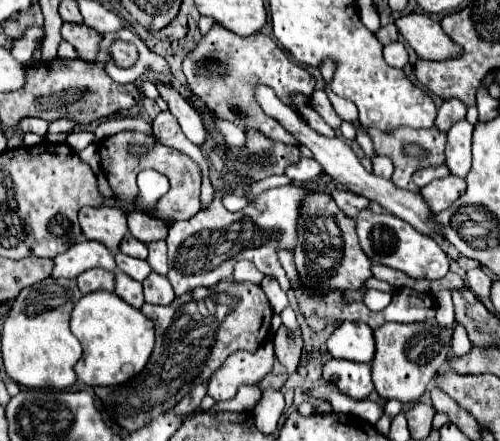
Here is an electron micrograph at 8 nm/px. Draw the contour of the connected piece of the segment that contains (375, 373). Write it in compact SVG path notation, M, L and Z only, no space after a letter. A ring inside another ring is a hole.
M384 323L382 327L378 327L374 331L374 337L376 337L376 355L374 355L374 361L372 361L372 381L374 381L374 387L378 391L380 397L384 399L398 399L402 403L416 403L422 393L426 391L428 383L434 379L434 375L438 373L438 369L444 365L446 361L446 347L450 347L450 341L452 341L452 327L442 327L438 323ZM442 331L448 331L448 345L444 343L442 339Z

